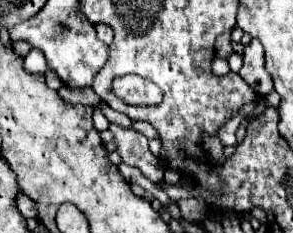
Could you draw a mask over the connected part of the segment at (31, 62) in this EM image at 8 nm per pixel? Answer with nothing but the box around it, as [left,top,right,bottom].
[25,49,47,75]

